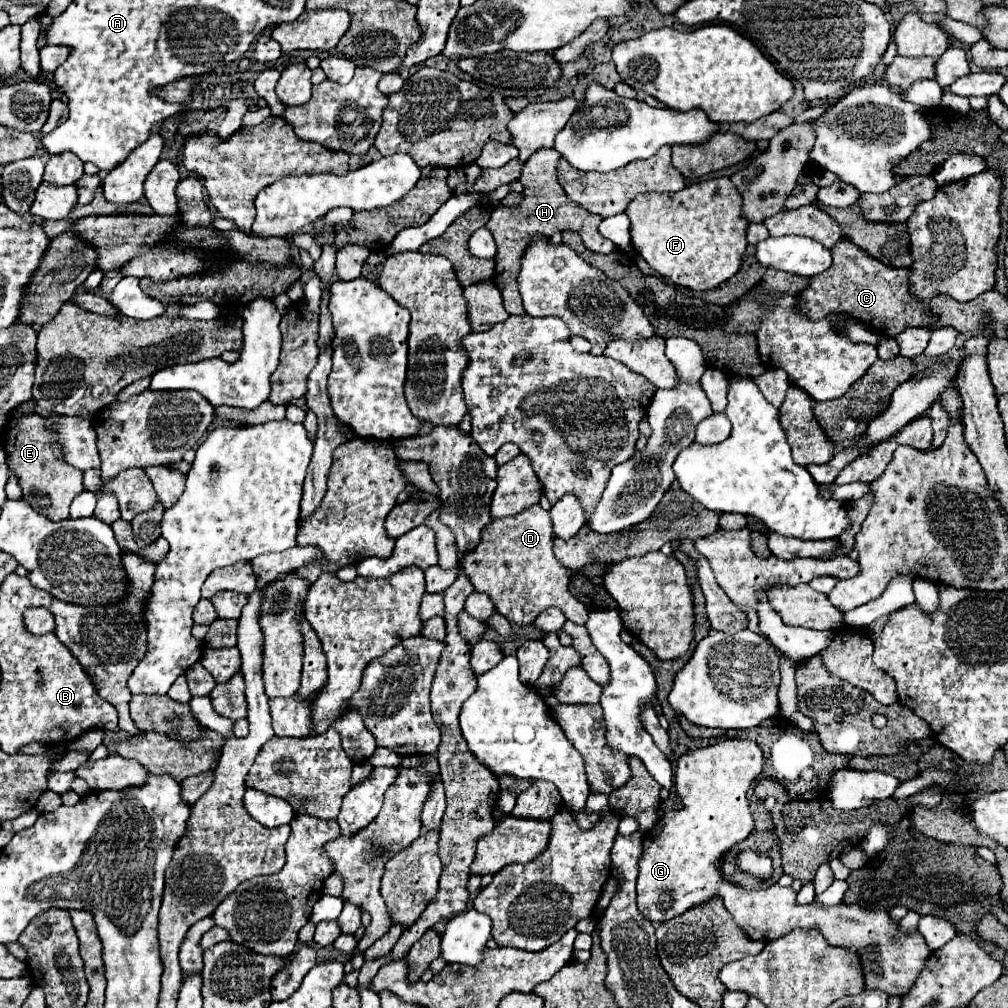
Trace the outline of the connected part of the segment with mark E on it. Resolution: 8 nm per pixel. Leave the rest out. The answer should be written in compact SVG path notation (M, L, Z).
M27 415L23 419L9 419L9 425L3 429L3 447L7 453L7 463L9 467L19 475L19 485L23 489L23 499L27 499L27 503L31 503L31 507L35 507L35 511L39 511L41 515L45 515L51 521L63 521L69 517L69 505L71 501L83 491L83 471L67 465L61 455L59 455L59 447L51 445L51 439L47 439L47 419L41 415Z

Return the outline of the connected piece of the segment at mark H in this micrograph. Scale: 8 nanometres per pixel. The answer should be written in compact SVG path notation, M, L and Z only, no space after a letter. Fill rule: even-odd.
M539 149L535 151L525 167L523 167L523 173L519 177L519 181L523 183L525 187L525 201L517 207L503 207L503 205L497 205L489 223L487 223L487 229L491 231L495 243L497 243L497 255L495 255L495 275L493 275L493 283L497 285L497 289L501 291L503 295L503 305L505 309L511 313L511 315L523 315L525 309L519 307L519 289L517 289L517 275L519 275L519 269L521 269L521 257L525 253L525 249L529 247L531 239L535 235L541 235L541 237L551 237L553 233L557 231L575 231L581 235L585 247L589 251L595 251L595 253L613 253L617 251L615 243L611 243L609 239L605 239L597 227L601 223L601 217L595 215L595 213L589 213L587 209L579 207L577 203L573 203L563 187L559 185L557 181L557 161L559 161L559 153L555 149Z

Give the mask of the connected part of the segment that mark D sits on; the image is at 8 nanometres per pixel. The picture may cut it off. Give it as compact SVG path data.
M539 505L529 507L527 511L515 515L513 519L493 521L487 527L487 531L483 531L483 539L481 539L479 547L475 547L475 551L469 551L463 557L461 567L463 567L463 571L467 571L467 577L471 579L475 591L487 593L491 597L491 601L495 603L497 613L507 617L511 623L531 625L537 619L537 615L549 607L559 607L561 611L565 611L567 619L573 623L583 625L587 621L587 609L567 589L569 571L553 555L553 535L551 535L549 511L543 511Z

